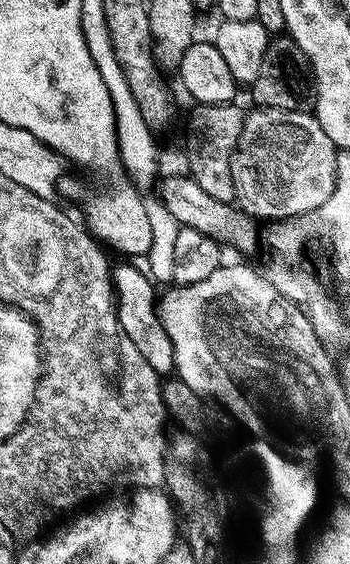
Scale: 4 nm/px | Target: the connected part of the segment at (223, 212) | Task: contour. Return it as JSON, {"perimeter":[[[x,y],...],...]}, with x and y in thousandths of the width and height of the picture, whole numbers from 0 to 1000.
{"perimeter":[[[471,309],[451,324],[451,333],[457,332],[451,351],[469,358],[474,371],[486,371],[486,378],[497,378],[497,392],[509,392],[517,402],[566,406],[571,413],[589,413],[594,420],[617,424],[643,440],[666,438],[674,445],[726,443],[734,390],[660,360],[611,356],[611,349],[594,348],[580,339],[577,328],[566,328],[566,321],[549,317],[546,309],[523,309],[480,312]]]}

